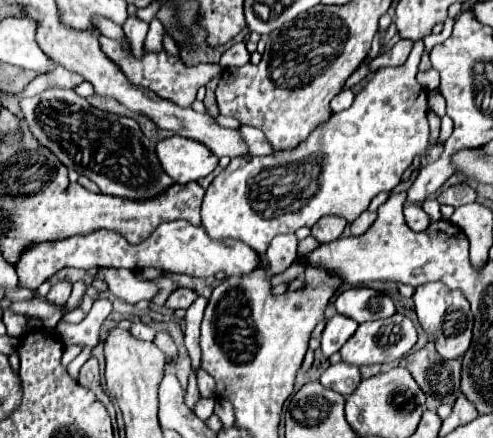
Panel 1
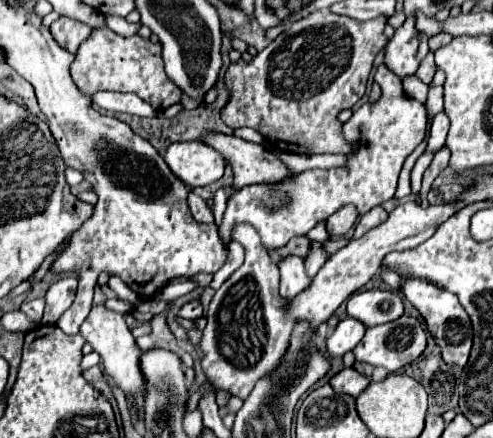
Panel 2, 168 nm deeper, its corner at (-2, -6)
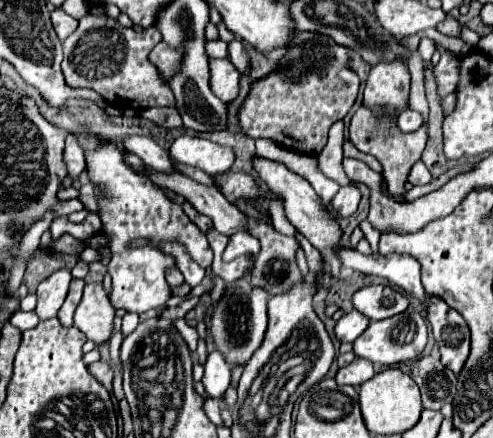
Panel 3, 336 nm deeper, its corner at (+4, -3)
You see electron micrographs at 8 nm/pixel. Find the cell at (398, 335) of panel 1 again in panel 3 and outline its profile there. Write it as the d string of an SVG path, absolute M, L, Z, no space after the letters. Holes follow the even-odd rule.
M402 312L398 316L370 322L370 326L364 330L362 336L354 342L354 354L360 358L366 358L378 366L392 366L398 362L406 362L426 348L426 320L418 312Z

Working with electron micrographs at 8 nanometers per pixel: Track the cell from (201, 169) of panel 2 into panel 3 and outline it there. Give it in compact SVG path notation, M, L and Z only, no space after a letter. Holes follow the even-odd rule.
M194 136L176 138L176 142L170 148L170 154L174 160L196 166L208 172L210 176L228 172L236 158L232 148L224 148L220 144L214 144L204 138L194 138Z

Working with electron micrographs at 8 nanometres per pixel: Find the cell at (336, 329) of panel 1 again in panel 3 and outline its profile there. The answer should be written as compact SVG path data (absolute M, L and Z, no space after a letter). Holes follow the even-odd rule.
M352 310L336 322L336 328L334 328L336 338L340 342L354 342L368 328L368 322L370 320L364 314L360 314L358 310Z

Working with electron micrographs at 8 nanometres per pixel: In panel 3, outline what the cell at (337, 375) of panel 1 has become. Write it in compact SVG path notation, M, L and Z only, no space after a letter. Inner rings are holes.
M356 358L354 362L350 362L348 366L340 368L336 374L336 382L338 384L350 384L350 386L360 386L366 380L370 380L376 374L374 366L370 360L364 358Z

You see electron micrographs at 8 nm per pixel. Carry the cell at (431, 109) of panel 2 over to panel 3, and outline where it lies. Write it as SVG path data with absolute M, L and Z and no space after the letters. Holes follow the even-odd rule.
M436 45L441 54L440 62L434 66L434 74L438 80L438 92L440 96L448 96L458 88L460 80L460 68L458 68L458 58L440 45Z

